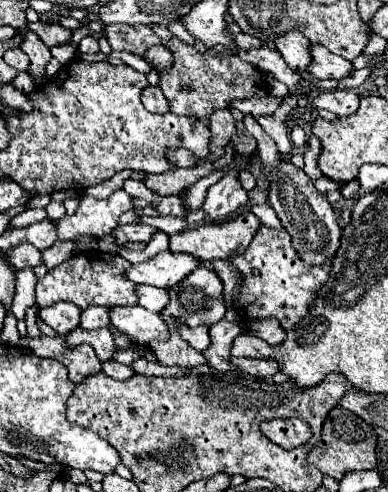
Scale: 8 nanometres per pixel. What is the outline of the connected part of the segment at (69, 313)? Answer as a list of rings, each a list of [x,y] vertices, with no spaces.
[[[59,302],[49,308],[41,308],[39,316],[45,324],[49,324],[57,334],[63,336],[75,328],[81,320],[81,308],[71,302]]]

